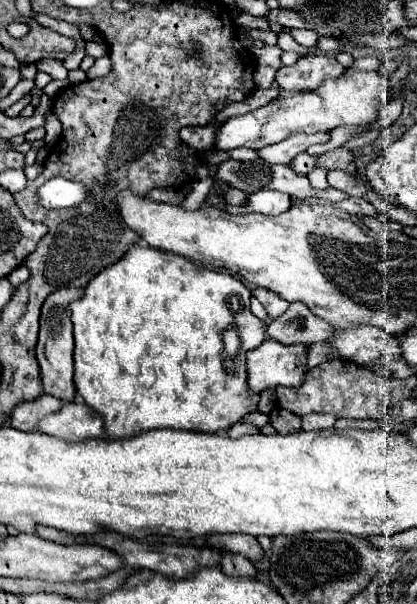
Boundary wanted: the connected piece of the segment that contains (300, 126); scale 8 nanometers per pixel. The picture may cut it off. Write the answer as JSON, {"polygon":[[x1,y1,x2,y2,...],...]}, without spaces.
{"polygon":[[347,68,339,78,323,80,321,86,313,92,281,90,275,100,261,106,259,110,229,118,217,134,217,148,231,150,245,146,259,150,299,132,331,132,337,126,371,124,377,120,379,106,383,104,387,92,389,84,379,72,357,72,353,68]]}

